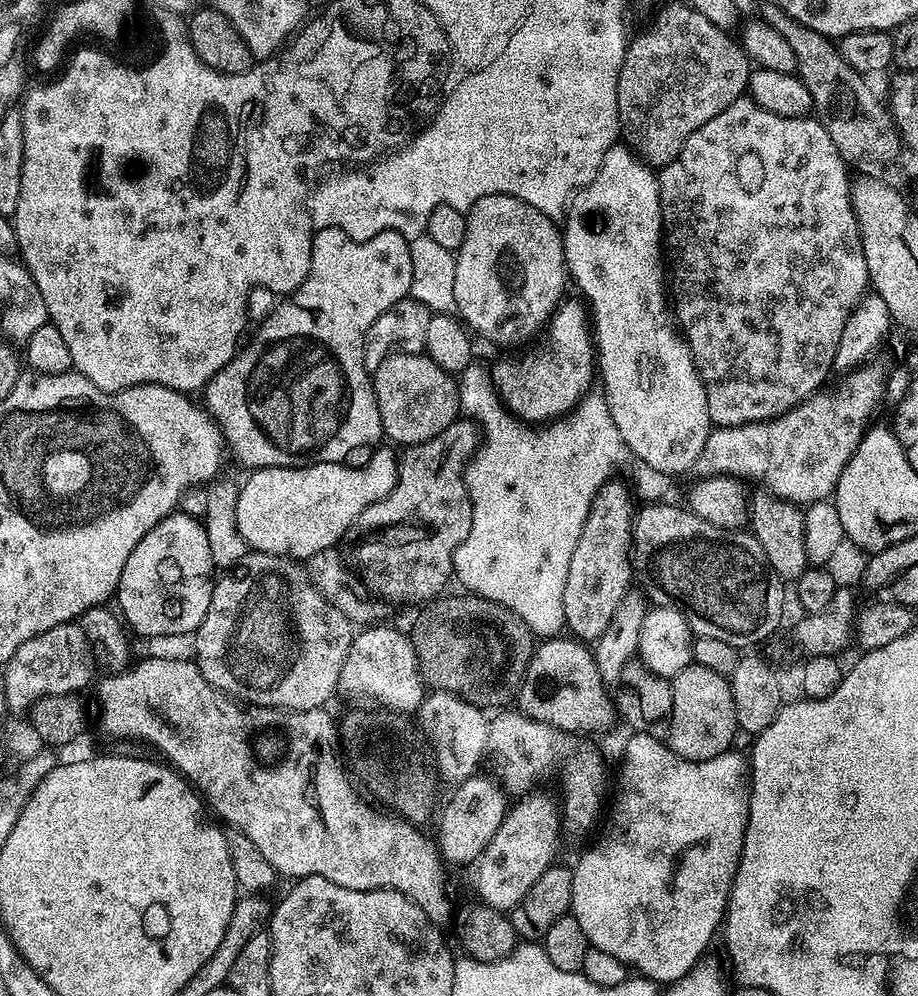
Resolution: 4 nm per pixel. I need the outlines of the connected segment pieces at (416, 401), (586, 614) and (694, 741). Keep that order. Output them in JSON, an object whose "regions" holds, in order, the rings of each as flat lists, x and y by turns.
{"regions":[[[399,352,386,357,382,366,378,366,378,370,372,376,372,389,376,391,378,414,382,418,384,436,392,439,393,445,411,446,426,442,430,438,442,434,442,430,446,430,446,426,450,426,461,415,457,377,453,373,442,370,427,354]],[[605,484,594,498,590,514,586,514,582,534,578,534,578,546,574,546,574,555,570,558,570,574,566,574,564,622,567,631,572,631,569,633,581,642,595,642,606,626,610,626,614,610,618,610,633,583,630,559,634,519,632,504,634,500,627,485]],[[695,662,671,677,672,713,668,719,667,745,681,760,706,760,729,751,737,730,734,694,729,677,714,674]]]}

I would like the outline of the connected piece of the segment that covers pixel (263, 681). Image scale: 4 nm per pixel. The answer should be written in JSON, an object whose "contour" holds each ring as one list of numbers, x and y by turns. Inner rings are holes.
{"contour":[[246,551,244,556,212,585,206,618,194,633,194,659,206,682,218,690,261,708,286,708,305,712,324,708,327,700,341,687,340,675,352,645,354,625,324,596,308,577,303,563,265,552]]}

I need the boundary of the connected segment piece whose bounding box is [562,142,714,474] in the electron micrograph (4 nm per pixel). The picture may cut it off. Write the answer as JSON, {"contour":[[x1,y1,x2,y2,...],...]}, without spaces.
{"contour":[[617,142,602,158,602,166,595,178,592,179,592,183,572,197,570,211,567,213,564,222,565,224,562,224,564,267,571,283,573,280,580,287,581,294,579,293,579,295,590,305,590,320,594,325,594,352,598,357,598,376,599,379,600,376,604,379,602,395,608,401,610,418,614,418,614,426,618,426,618,434,622,434,622,438,628,449,632,451,633,457,646,462,646,466,654,466,654,470,677,474,676,472,684,472,687,468,689,470,695,469,698,454,702,454,702,446,706,446,706,438,711,434,714,425,710,418,710,410,706,406,704,383,700,381,692,351,687,340,684,339,684,333,678,327,678,321,670,307,670,296,666,291,666,260,662,255,664,223,662,222,662,206,660,205,659,175,654,171,652,165,645,164,631,148]]}

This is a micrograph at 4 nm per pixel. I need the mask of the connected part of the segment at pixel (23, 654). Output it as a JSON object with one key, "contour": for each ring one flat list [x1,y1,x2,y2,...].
{"contour":[[79,623,59,624,18,646,14,658,3,665,2,683,6,688,6,702,13,713,23,713,32,703,47,696,67,696,79,693,79,688,91,685,92,668,97,667,96,657,86,634]]}

